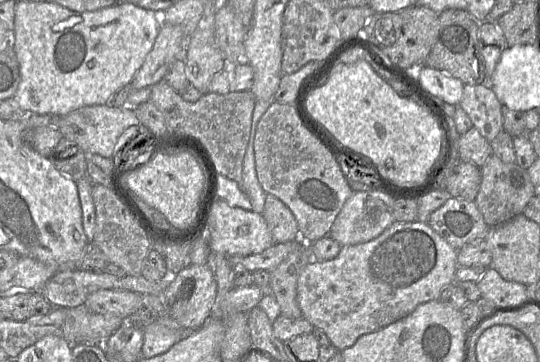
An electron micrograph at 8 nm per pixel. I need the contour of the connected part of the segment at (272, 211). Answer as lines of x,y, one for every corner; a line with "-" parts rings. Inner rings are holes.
267,194
263,216
275,243
299,240
299,229
291,210
278,198

